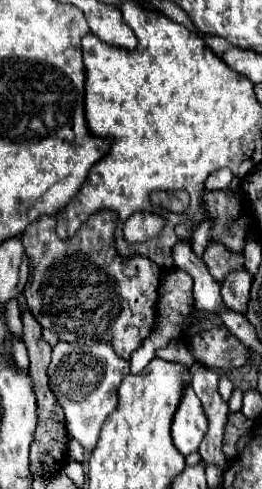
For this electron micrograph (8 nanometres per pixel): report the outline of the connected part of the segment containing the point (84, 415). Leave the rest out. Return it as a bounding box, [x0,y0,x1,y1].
[46,341,130,451]

